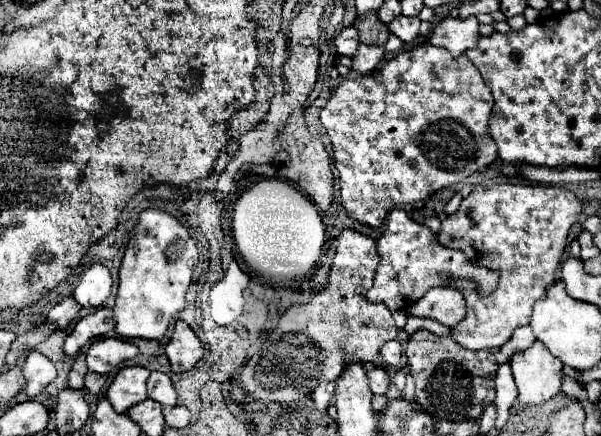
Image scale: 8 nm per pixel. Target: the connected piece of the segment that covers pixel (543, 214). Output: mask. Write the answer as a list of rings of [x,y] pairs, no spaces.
[[[475,185],[469,197],[463,199],[457,213],[449,215],[441,223],[441,231],[437,233],[437,241],[445,247],[459,249],[467,255],[471,263],[483,265],[491,271],[499,273],[499,285],[493,293],[481,297],[475,291],[473,281],[449,281],[449,287],[459,289],[465,297],[465,317],[451,327],[451,337],[465,349],[479,351],[479,349],[493,349],[501,347],[517,327],[527,325],[531,321],[533,303],[543,299],[547,285],[555,281],[555,271],[561,263],[563,249],[567,245],[567,233],[571,225],[579,219],[581,203],[573,191],[563,187],[543,187],[543,185],[493,185],[489,189]]]

